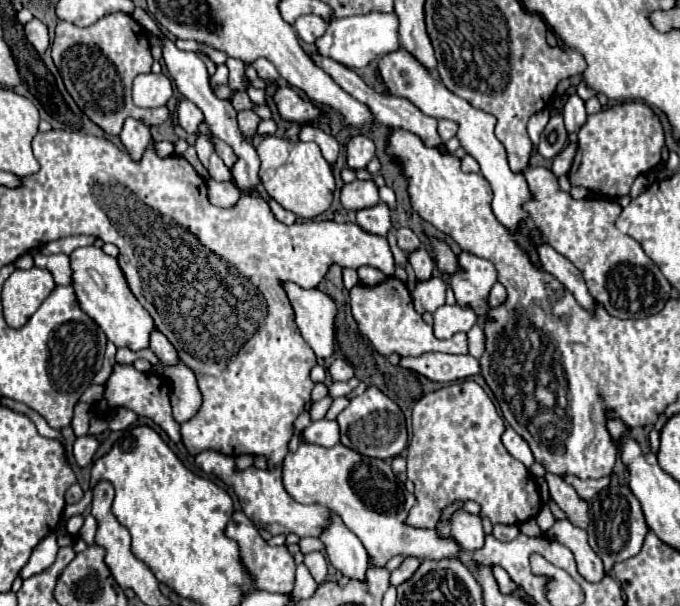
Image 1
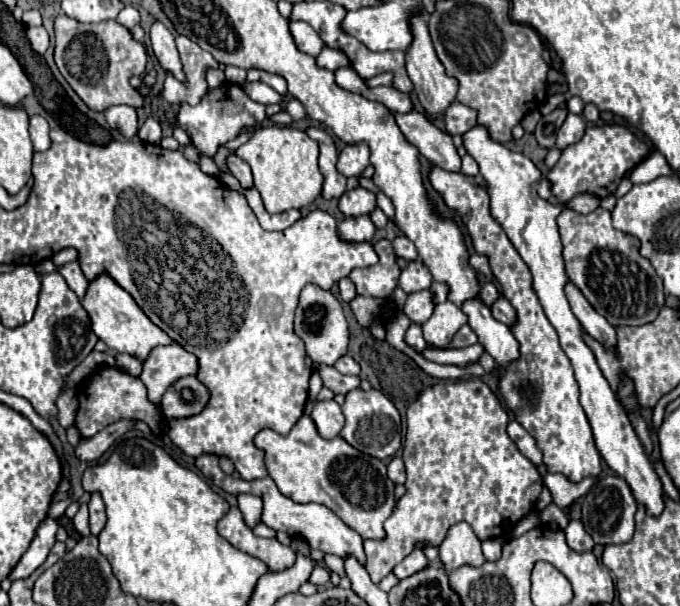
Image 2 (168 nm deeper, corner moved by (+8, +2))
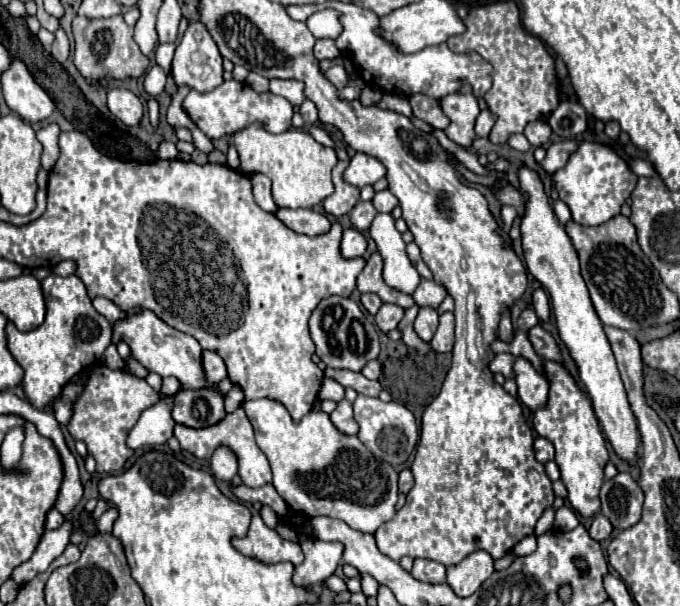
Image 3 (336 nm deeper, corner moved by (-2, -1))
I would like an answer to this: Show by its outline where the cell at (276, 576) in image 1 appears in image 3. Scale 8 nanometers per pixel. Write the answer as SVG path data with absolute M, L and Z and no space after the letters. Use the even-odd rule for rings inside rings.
M260 514L252 516L248 536L234 540L234 544L236 548L240 548L240 552L252 558L258 558L262 562L270 562L270 564L272 562L292 562L294 566L298 566L304 560L300 544L280 538L276 530L264 524Z

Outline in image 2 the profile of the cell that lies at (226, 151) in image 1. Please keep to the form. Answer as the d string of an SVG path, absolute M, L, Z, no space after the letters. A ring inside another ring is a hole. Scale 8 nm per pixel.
M230 153L230 155L226 157L226 167L228 167L228 171L230 171L242 185L246 185L246 187L252 185L252 173L250 173L250 167L246 165L246 161L242 161L240 157L236 157L234 153Z

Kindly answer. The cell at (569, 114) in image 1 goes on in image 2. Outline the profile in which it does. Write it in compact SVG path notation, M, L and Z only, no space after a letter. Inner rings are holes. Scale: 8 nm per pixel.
M570 113L566 115L566 121L562 123L560 131L558 131L558 139L556 139L556 147L558 149L564 149L566 145L574 143L574 141L580 141L582 139L582 133L586 129L586 123L584 123L584 117L582 115L576 115L576 113Z

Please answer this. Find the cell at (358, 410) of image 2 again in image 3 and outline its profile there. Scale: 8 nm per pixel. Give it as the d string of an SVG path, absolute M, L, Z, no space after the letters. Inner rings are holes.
M358 394L358 398L354 400L354 418L360 426L358 438L376 458L392 466L400 466L408 460L408 456L412 454L418 442L418 428L416 428L414 414L410 410L406 410L402 404L396 402L382 402L380 398Z

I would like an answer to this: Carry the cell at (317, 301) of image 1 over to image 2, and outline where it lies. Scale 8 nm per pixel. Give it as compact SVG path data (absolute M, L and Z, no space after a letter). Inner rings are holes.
M306 285L302 289L300 303L296 309L296 319L294 319L294 331L306 343L306 353L314 363L334 365L334 361L346 353L348 323L344 319L338 299L326 289L320 289L316 285Z

